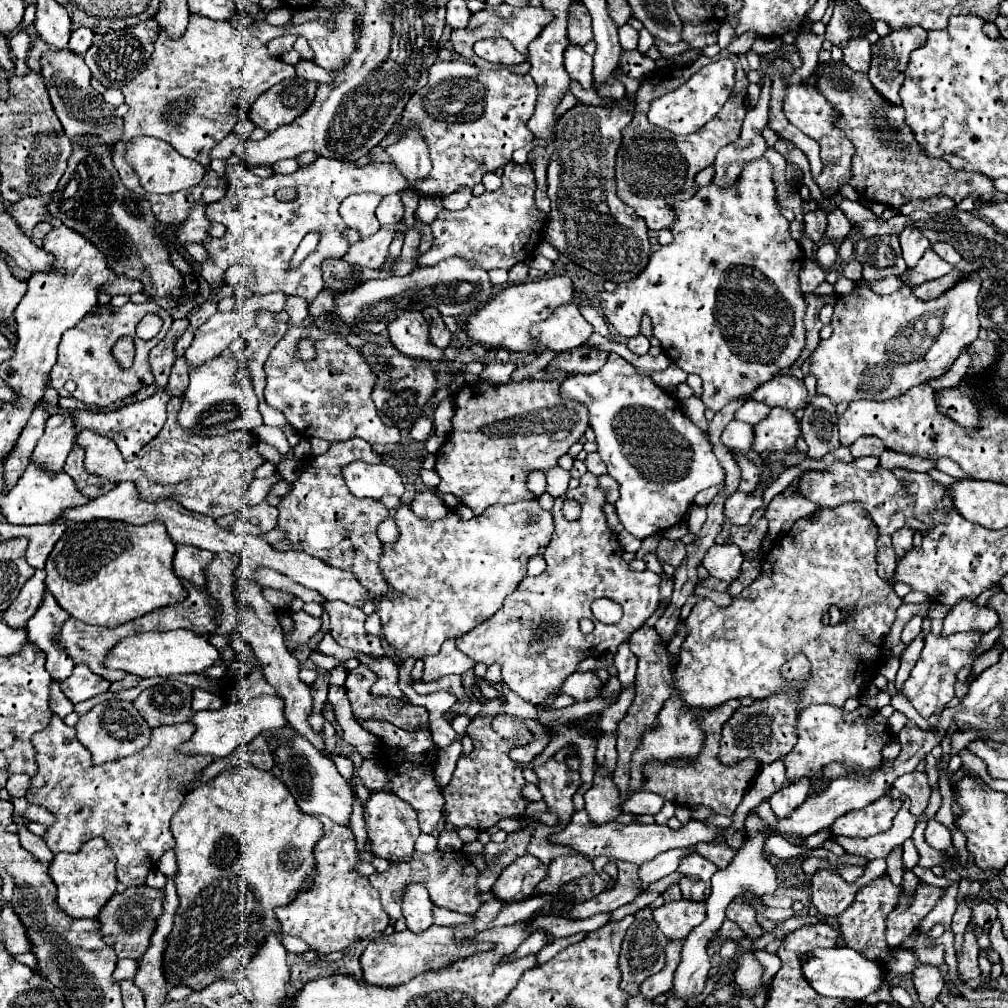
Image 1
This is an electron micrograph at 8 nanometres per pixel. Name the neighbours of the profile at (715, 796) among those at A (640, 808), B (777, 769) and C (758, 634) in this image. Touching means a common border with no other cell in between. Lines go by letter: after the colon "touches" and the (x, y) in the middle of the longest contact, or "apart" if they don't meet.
A: touches (655, 792)
B: touches (748, 790)
C: touches (702, 748)

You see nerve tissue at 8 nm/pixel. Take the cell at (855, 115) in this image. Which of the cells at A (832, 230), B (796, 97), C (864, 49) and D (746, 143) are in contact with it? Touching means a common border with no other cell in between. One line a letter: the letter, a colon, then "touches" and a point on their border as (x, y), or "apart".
A: apart
B: touches (840, 129)
C: touches (854, 70)
D: apart

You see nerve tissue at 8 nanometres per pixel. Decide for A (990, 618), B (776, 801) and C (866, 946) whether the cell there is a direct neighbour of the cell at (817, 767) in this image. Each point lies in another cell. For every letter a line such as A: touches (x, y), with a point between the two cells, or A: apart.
A: apart
B: touches (799, 781)
C: apart

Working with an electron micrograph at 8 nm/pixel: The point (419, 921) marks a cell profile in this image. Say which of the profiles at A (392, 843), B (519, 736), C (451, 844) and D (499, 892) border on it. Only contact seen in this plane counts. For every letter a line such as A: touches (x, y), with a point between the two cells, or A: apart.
A: apart
B: apart
C: apart
D: apart

